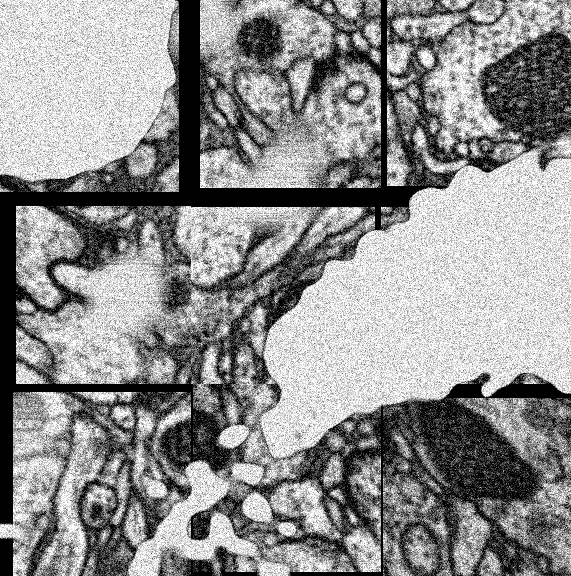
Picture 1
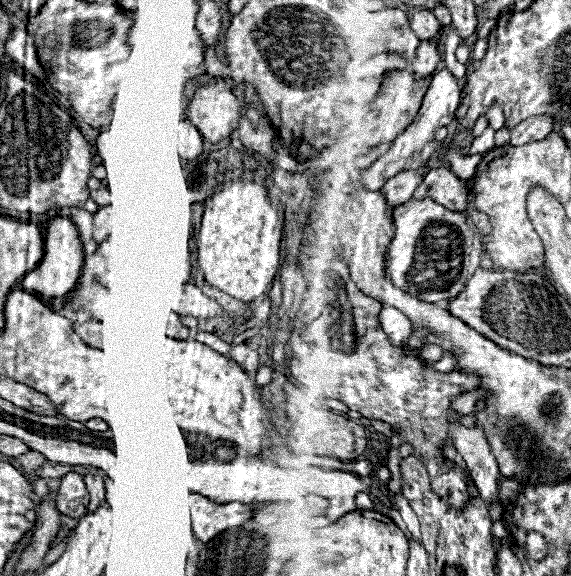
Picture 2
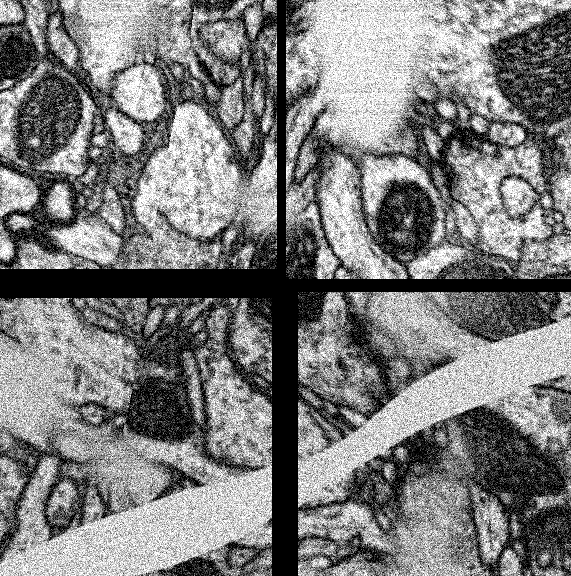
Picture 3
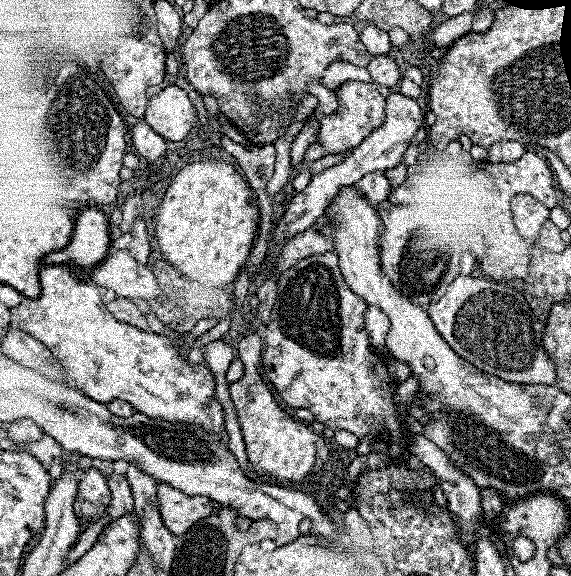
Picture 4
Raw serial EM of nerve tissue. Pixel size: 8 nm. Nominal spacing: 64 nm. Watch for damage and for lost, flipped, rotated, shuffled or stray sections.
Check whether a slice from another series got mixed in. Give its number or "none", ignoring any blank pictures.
none

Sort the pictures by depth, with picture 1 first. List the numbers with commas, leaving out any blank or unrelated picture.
1, 3, 4, 2

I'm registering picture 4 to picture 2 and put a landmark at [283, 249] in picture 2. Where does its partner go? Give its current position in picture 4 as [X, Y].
[257, 227]

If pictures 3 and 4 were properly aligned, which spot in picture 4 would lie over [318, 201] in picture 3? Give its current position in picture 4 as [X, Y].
[339, 250]

